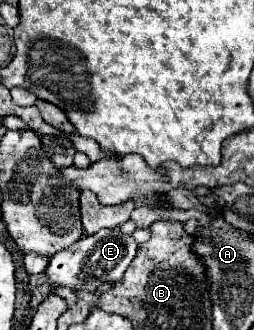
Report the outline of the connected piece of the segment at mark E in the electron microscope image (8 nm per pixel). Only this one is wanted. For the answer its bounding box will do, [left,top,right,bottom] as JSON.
[46,227,136,291]

